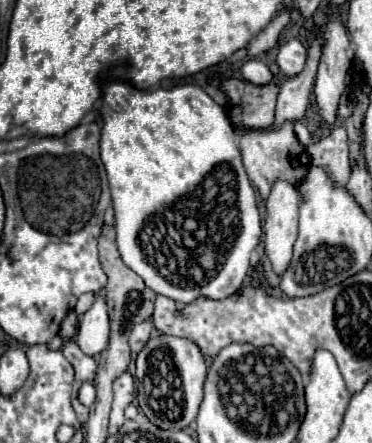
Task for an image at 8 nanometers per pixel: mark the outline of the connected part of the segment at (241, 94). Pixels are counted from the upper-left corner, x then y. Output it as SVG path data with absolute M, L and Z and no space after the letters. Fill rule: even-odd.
M224 78L220 88L228 98L228 118L236 128L266 130L272 126L276 96L280 92L278 84L256 86L238 78Z

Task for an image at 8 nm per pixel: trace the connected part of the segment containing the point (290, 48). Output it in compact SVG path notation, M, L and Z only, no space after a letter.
M296 38L286 42L286 44L282 44L276 62L278 62L280 70L286 76L300 74L304 70L304 64L306 64L306 46Z

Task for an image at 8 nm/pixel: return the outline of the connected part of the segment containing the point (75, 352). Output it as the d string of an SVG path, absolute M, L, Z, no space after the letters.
M73 340L64 346L62 353L71 362L75 370L73 382L75 397L72 398L76 399L78 389L84 382L93 383L97 363L92 357L86 356Z

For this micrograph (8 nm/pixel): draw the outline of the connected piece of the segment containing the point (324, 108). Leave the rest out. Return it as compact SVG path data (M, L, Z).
M330 20L322 30L326 34L326 46L320 58L314 94L320 116L328 124L336 124L338 102L346 90L344 80L354 58L354 50L350 48L350 38L340 20Z

